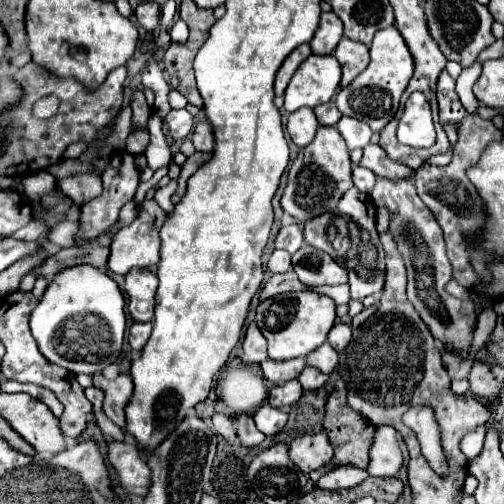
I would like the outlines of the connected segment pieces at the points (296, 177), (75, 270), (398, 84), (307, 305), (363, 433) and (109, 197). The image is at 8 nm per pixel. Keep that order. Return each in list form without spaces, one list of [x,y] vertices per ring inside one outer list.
[[[318,127],[314,141],[306,145],[294,159],[288,173],[288,185],[282,193],[280,203],[282,203],[282,209],[294,219],[308,221],[320,213],[334,211],[334,207],[338,205],[338,199],[350,187],[352,187],[350,153],[342,135],[336,131],[336,127]]]
[[[82,265],[82,267],[68,267],[52,277],[50,285],[46,287],[40,303],[32,311],[30,331],[38,341],[40,353],[54,365],[60,365],[72,373],[100,373],[106,365],[114,363],[120,355],[122,341],[126,329],[126,315],[124,315],[124,297],[114,279],[102,273],[96,267]]]
[[[388,27],[384,31],[378,31],[370,45],[370,65],[348,87],[340,89],[340,93],[336,95],[336,105],[342,115],[356,117],[368,123],[372,131],[382,131],[398,111],[400,95],[404,93],[408,81],[412,79],[412,73],[414,59],[398,29]]]
[[[312,291],[282,293],[262,301],[258,305],[256,325],[268,341],[268,357],[274,361],[286,361],[294,357],[306,357],[310,351],[318,349],[326,341],[326,335],[334,325],[334,309],[336,305],[330,297]]]
[[[334,389],[326,401],[326,415],[324,415],[324,431],[328,433],[328,439],[334,447],[334,459],[330,461],[330,465],[318,469],[318,473],[310,473],[310,479],[314,483],[318,483],[318,479],[326,473],[330,473],[330,469],[340,467],[340,465],[354,465],[354,467],[362,467],[366,469],[370,463],[370,443],[374,439],[374,431],[376,427],[370,423],[370,419],[366,419],[362,413],[350,409],[346,405],[346,389]]]
[[[120,151],[116,155],[112,155],[108,167],[104,169],[102,173],[102,183],[104,183],[104,191],[102,195],[98,195],[96,199],[88,201],[82,209],[80,209],[80,243],[90,239],[90,237],[96,237],[100,235],[102,231],[106,231],[108,227],[112,227],[116,221],[118,221],[118,213],[122,209],[122,205],[126,201],[130,201],[138,189],[138,183],[140,183],[140,173],[136,169],[136,163],[134,163],[134,155],[126,153],[126,151]]]

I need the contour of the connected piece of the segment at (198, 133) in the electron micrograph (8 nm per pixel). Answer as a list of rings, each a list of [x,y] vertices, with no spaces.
[[[200,121],[194,127],[194,147],[198,151],[212,151],[214,149],[214,133],[208,121]]]

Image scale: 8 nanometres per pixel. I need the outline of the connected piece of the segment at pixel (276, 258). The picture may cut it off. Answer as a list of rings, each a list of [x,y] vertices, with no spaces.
[[[276,249],[276,251],[270,255],[270,259],[268,259],[268,269],[270,269],[272,273],[286,273],[286,271],[290,271],[290,269],[292,269],[290,253]]]

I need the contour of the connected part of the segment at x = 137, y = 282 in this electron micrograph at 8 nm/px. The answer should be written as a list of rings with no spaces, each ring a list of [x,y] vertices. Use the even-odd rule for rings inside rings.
[[[132,269],[126,275],[126,293],[128,293],[128,311],[134,321],[152,321],[154,319],[154,295],[158,287],[158,277],[148,269]]]

